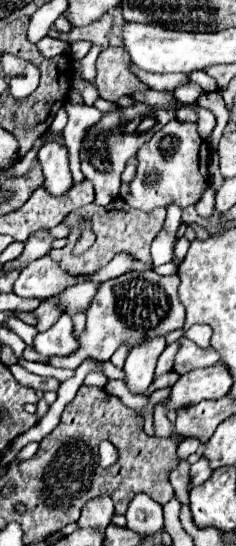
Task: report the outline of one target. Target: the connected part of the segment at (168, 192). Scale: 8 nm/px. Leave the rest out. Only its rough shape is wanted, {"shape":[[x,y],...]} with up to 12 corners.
{"shape":[[170,120],[138,148],[120,198],[152,212],[192,206],[210,150],[196,124]]}

